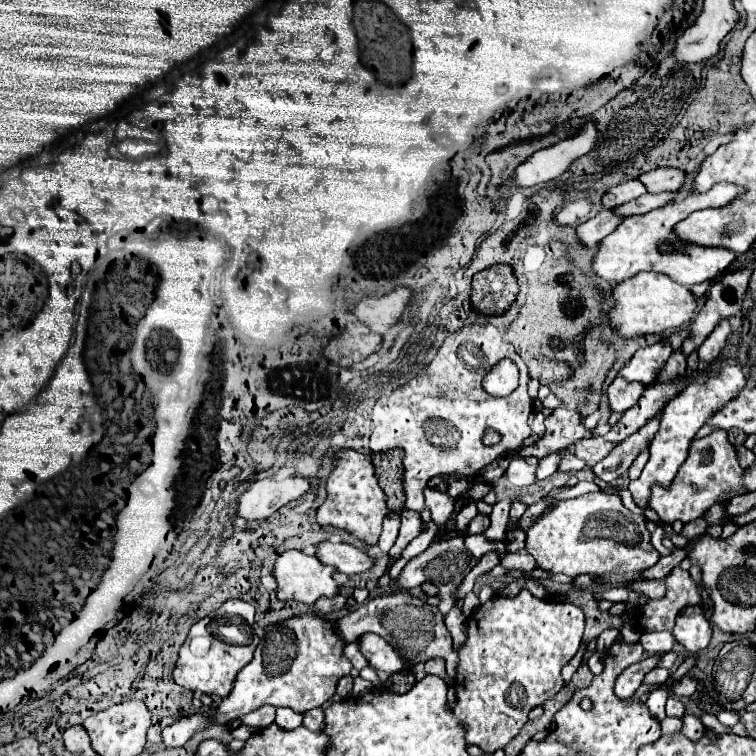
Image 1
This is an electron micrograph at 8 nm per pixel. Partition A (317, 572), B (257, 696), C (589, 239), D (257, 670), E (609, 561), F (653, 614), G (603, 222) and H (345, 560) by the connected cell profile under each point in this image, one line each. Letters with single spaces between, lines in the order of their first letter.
A
B D
C G
E
F
H

